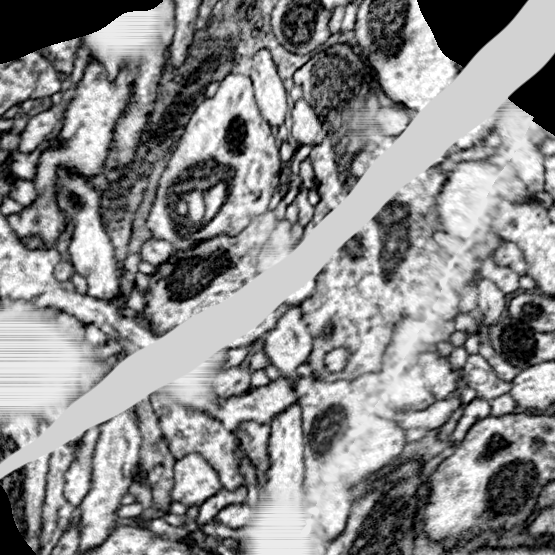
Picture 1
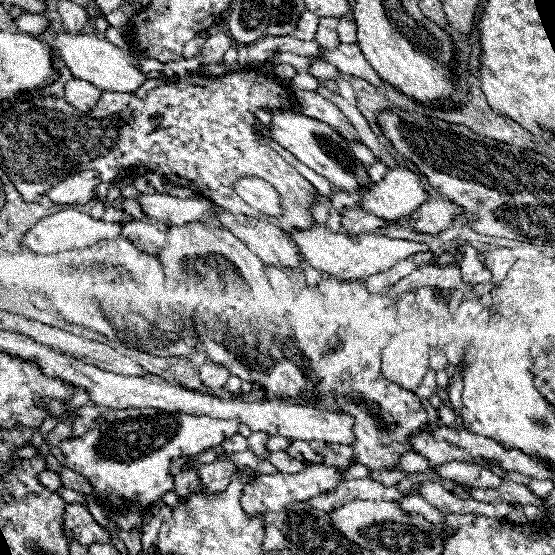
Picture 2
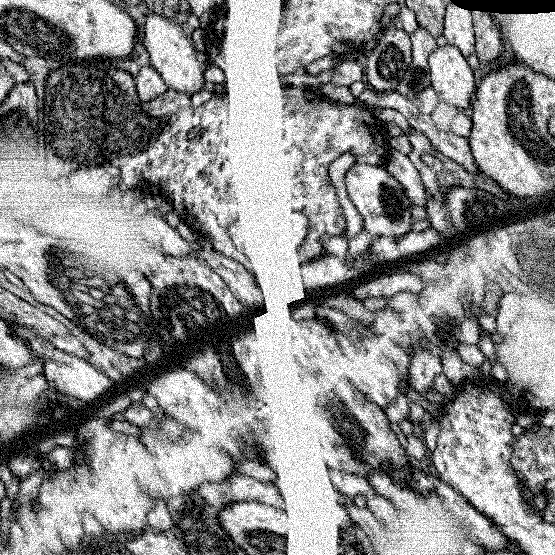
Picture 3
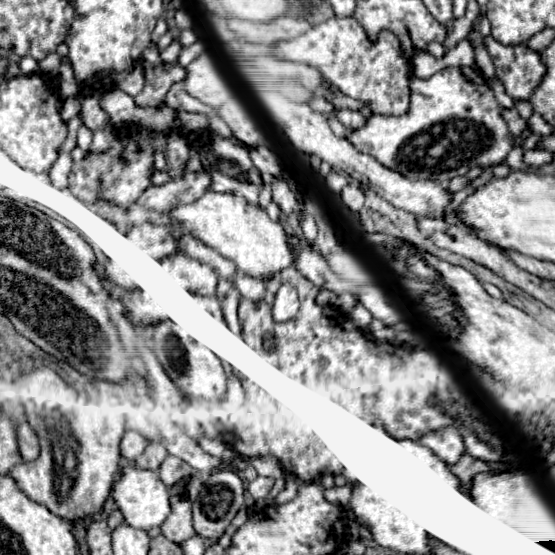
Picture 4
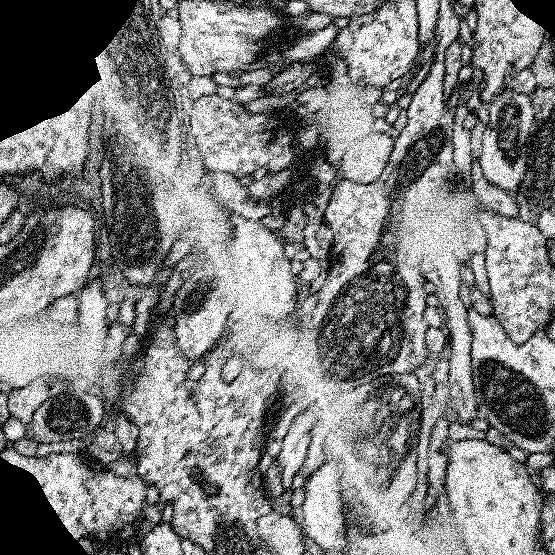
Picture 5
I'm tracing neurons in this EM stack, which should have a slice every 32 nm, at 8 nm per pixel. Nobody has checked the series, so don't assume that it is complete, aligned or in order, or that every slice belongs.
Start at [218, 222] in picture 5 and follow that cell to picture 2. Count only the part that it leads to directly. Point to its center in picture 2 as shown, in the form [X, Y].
[433, 218]

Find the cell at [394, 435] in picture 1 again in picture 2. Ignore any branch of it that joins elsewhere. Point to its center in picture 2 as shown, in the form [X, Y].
[404, 190]

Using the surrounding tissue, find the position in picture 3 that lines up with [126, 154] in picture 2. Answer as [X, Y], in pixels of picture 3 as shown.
[151, 166]

